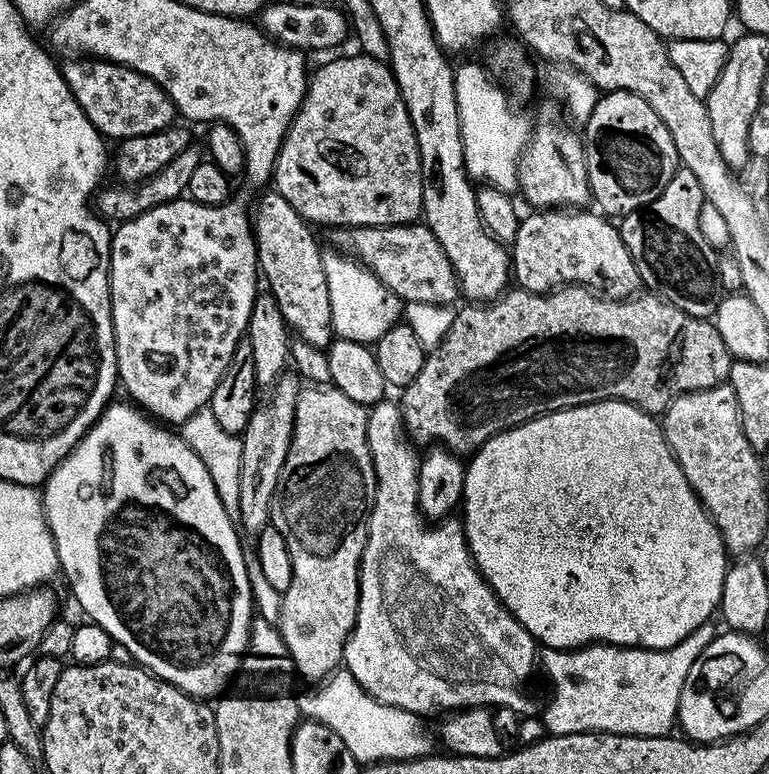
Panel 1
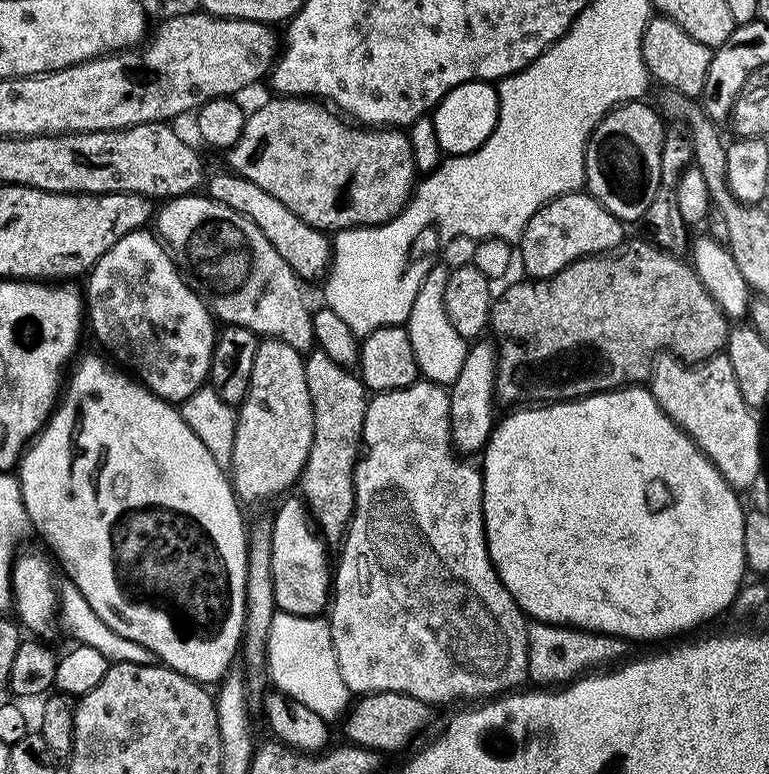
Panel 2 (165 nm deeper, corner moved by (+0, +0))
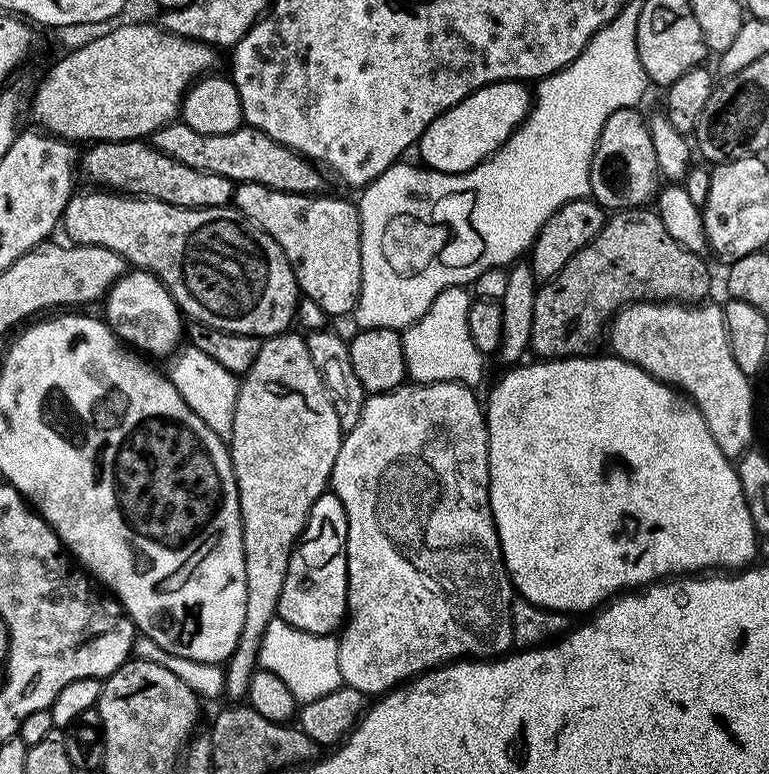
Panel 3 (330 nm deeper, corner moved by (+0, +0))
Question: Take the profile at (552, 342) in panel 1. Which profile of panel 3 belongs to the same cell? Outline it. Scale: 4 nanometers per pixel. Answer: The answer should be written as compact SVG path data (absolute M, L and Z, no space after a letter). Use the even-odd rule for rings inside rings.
M651 207L642 208L625 208L616 210L605 219L604 225L600 233L588 243L582 250L578 250L578 254L574 254L574 258L570 258L570 262L566 262L566 266L562 266L562 270L553 280L543 281L536 289L536 297L534 298L534 330L532 331L531 351L537 352L540 358L563 358L565 356L586 356L597 351L596 343L602 340L606 329L609 327L613 316L622 308L628 307L630 304L637 302L675 302L677 304L698 304L709 299L708 291L712 288L712 272L708 269L708 264L704 261L705 257L698 252L688 252L678 242L674 242L674 238L666 231L666 226L662 226L662 218Z

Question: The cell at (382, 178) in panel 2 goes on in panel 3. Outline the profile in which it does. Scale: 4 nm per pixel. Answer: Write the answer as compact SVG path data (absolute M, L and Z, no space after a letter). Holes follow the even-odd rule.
M173 122L153 132L150 140L158 150L170 154L170 158L178 158L178 162L210 174L222 174L234 182L258 182L283 192L316 194L321 191L321 169L313 161L274 142L274 138L257 128L241 126L230 134L198 134L198 130L190 130L182 122Z

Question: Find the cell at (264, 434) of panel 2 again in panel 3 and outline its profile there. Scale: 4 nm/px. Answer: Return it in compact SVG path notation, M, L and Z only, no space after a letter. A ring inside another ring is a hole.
M289 330L278 336L269 336L254 358L254 366L240 380L240 393L234 410L234 430L230 441L232 469L240 495L240 521L244 527L244 561L246 562L246 622L242 622L242 634L238 646L223 665L226 678L225 693L236 702L243 701L248 694L250 678L258 671L258 657L262 638L270 622L278 616L278 598L282 598L282 586L286 582L286 570L290 566L292 550L296 546L304 523L310 514L310 506L329 487L334 458L342 439L338 414L332 398L324 389L318 366L310 359L303 335L295 336Z

